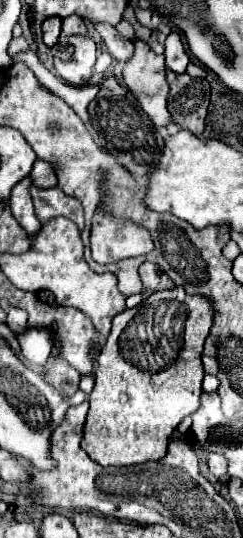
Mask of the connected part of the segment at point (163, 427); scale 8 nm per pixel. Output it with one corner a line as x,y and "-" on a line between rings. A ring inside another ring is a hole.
182,287
170,291
156,291
138,307
126,309
112,319
112,331
96,357
96,385
90,393
90,411
84,425
82,449
92,461
102,467
128,467
146,461
158,461
166,455
166,445
178,423
200,407
202,395
202,347
210,333
214,309
208,299
186,295
-
126,393
128,401
122,403
120,395

